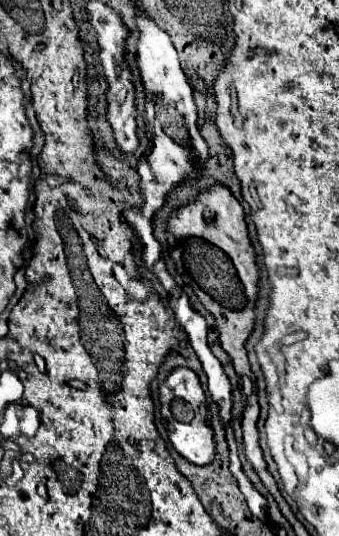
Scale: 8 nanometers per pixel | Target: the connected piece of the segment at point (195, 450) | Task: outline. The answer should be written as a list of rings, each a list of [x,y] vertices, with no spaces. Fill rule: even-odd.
[[[173,368],[169,376],[159,386],[159,402],[161,402],[161,416],[167,424],[167,436],[171,446],[191,464],[205,466],[215,458],[215,442],[213,442],[213,428],[209,422],[209,414],[205,410],[207,398],[201,388],[197,374],[189,368]]]

